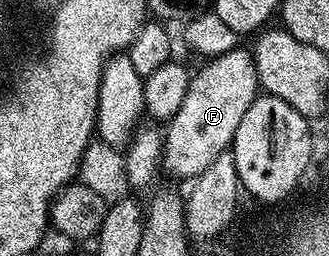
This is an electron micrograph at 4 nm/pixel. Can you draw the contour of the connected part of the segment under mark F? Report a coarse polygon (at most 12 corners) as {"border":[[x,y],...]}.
{"border":[[247,47],[195,69],[162,168],[195,178],[261,91]]}

